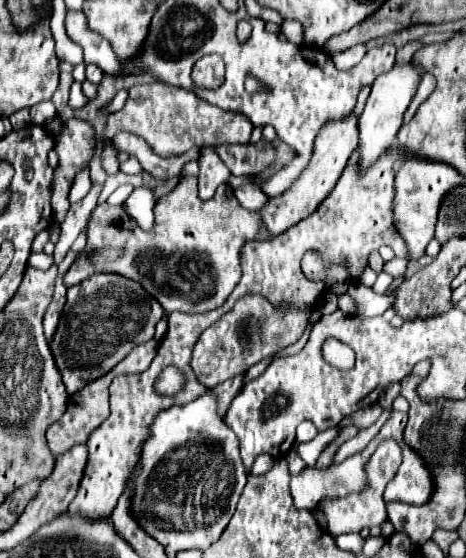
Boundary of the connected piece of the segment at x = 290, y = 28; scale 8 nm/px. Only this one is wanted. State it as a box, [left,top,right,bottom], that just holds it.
[281,21,303,45]

